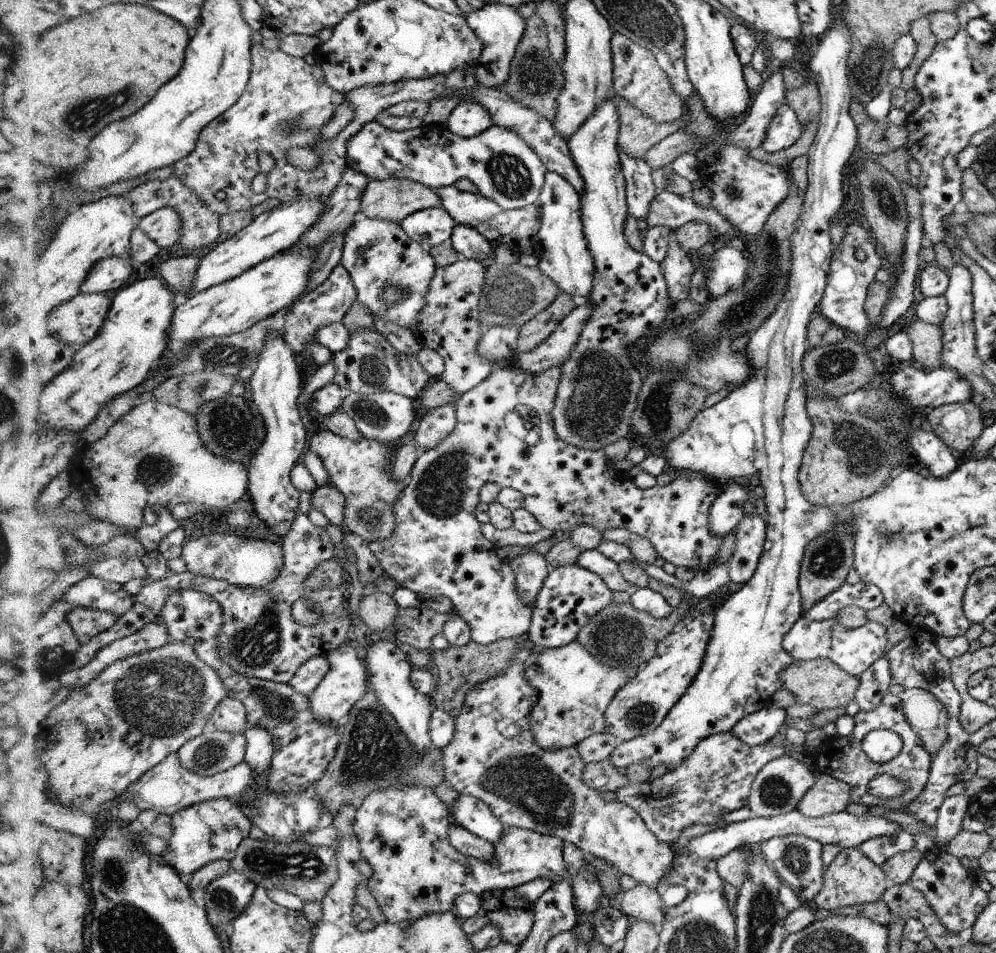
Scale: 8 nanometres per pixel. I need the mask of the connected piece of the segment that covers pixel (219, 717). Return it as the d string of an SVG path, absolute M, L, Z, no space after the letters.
M229 697L219 706L212 722L214 729L224 732L246 732L250 718L247 705L235 697Z

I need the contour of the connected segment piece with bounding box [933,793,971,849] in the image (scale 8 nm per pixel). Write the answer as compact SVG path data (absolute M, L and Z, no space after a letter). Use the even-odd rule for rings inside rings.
M965 793L959 796L945 796L933 828L936 832L937 840L935 841L938 847L946 849L948 842L963 830L962 822L970 805L971 799Z

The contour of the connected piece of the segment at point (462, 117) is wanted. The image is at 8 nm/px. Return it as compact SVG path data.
M466 100L452 110L445 126L456 136L470 138L482 135L494 124L491 114L482 104L478 104L474 100Z

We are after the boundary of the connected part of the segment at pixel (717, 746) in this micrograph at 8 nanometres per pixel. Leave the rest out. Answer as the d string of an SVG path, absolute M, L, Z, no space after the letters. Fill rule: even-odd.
M730 732L719 733L708 736L703 743L696 746L695 751L679 768L670 770L656 779L648 778L644 782L628 782L628 786L618 788L616 792L616 800L624 804L628 804L630 808L635 809L636 813L643 818L644 824L656 836L656 840L669 844L676 843L682 834L693 827L711 827L718 826L723 823L720 818L722 816L743 807L747 807L750 800L751 788L754 786L756 776L762 769L771 763L772 760L780 758L780 756L791 756L807 766L813 762L807 752L795 752L788 748L787 744L774 746L770 741L765 744L750 747L740 741L738 737L733 736Z

